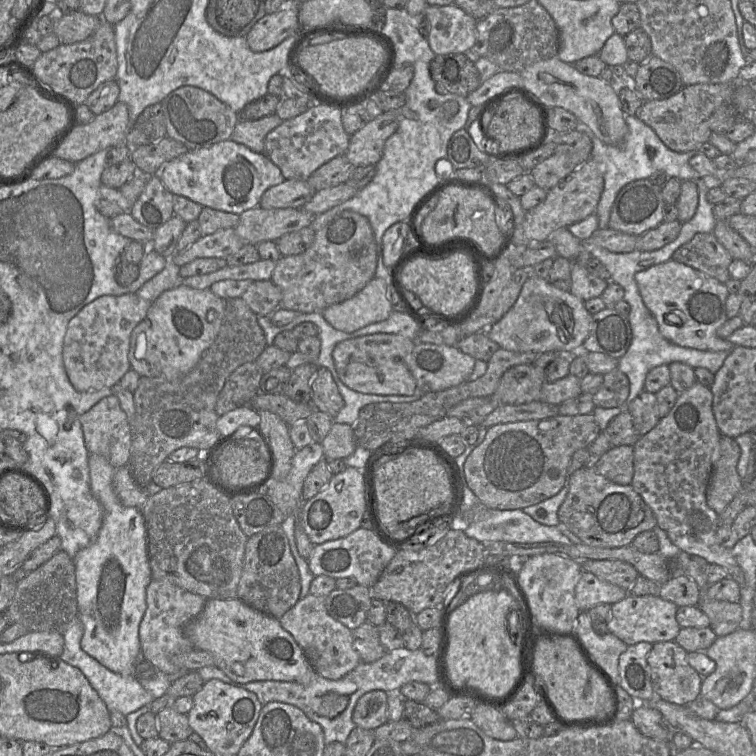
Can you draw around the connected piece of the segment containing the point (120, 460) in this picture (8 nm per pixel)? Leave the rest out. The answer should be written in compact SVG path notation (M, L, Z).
M115 393L102 398L80 421L90 454L104 456L115 468L128 465L132 428Z

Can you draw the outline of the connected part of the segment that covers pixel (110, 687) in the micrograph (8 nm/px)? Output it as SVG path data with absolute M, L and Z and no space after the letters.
M79 618L66 629L62 636L64 639L64 648L59 658L63 662L67 662L81 670L106 704L109 712L118 711L126 716L142 706L150 705L154 700L152 694L141 685L139 679L133 674L122 675L115 673L82 650L80 642L83 636L83 626Z

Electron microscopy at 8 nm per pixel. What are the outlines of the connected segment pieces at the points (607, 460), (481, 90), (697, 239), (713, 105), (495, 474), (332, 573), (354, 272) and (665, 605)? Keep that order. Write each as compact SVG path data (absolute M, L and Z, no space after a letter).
M612 446L592 466L603 477L618 485L631 485L634 475L632 446Z
M499 71L479 87L471 92L466 98L471 106L486 105L493 98L504 94L515 86L522 85L522 77L519 72Z
M710 232L695 234L673 253L671 259L707 276L725 281L732 276L735 258L713 232Z
M741 76L740 79L721 84L684 86L667 99L645 101L635 116L652 128L668 149L679 153L699 150L704 143L709 142L712 133L728 133L746 119L738 109L738 93L750 82Z
M593 414L556 415L543 420L519 421L491 426L485 438L467 457L463 476L467 486L486 508L498 510L524 509L555 496L567 483L573 454L588 446L601 432Z
M358 528L345 537L315 545L308 564L314 576L325 575L334 579L354 577L358 585L370 588L377 582L396 552L374 530Z
M345 210L315 232L313 244L305 252L280 257L270 280L282 292L279 308L300 313L321 313L362 290L376 276L377 264L378 246L369 220Z
M628 595L623 600L611 605L611 620L609 632L624 643L634 645L639 642L652 644L664 641L674 641L681 627L676 620L678 606L672 602L655 596Z

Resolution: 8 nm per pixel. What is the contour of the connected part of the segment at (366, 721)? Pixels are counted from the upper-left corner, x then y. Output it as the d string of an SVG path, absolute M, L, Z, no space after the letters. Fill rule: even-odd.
M373 690L363 694L353 711L353 722L357 727L374 731L388 720L388 693Z

